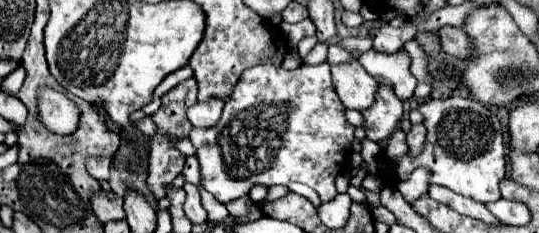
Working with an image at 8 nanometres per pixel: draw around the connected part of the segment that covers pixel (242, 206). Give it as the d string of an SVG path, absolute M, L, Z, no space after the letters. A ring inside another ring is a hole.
M243 196L243 198L235 200L235 202L229 202L229 204L227 204L227 210L229 210L231 216L243 216L243 214L247 214L247 210L249 210L251 204L253 204L253 202L249 200L249 196Z

